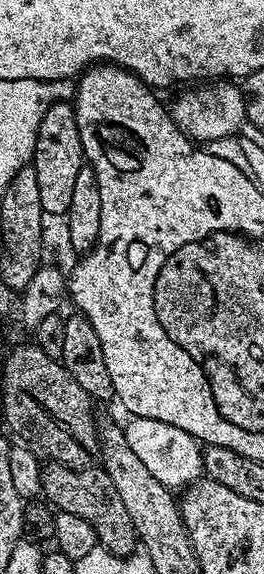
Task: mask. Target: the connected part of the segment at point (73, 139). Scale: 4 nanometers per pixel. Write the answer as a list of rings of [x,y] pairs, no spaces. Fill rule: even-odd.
[[[66,100],[56,101],[45,111],[45,115],[41,119],[41,127],[37,127],[33,158],[37,186],[40,191],[40,205],[44,214],[51,216],[52,213],[53,216],[62,218],[69,211],[77,171],[81,171],[84,163],[81,135],[77,131],[75,106]]]

